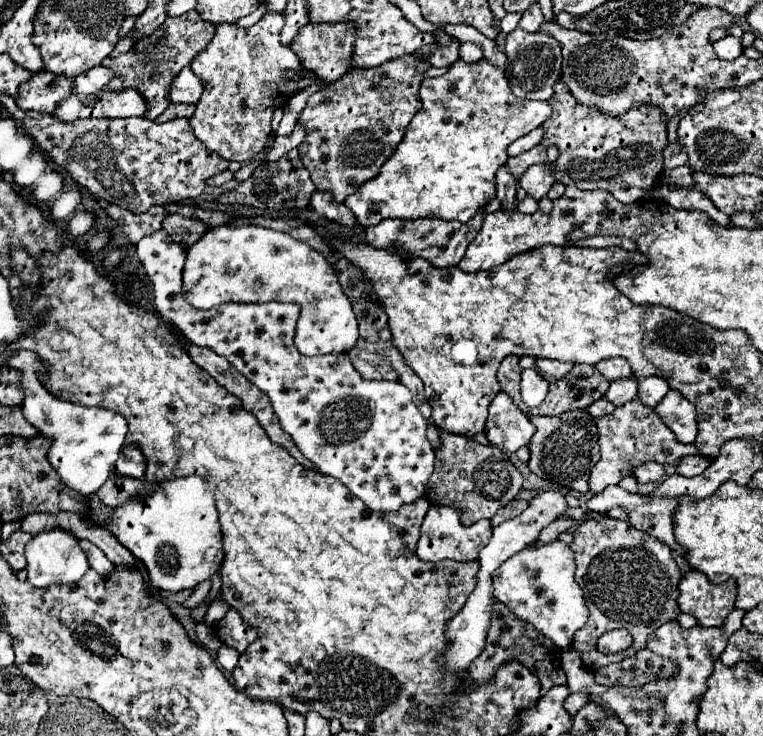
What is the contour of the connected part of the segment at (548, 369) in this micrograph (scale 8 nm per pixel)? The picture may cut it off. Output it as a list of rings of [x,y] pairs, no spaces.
[[[537,359],[535,367],[541,371],[541,377],[547,383],[553,383],[553,381],[565,377],[573,369],[571,363],[561,363],[561,361],[553,361],[553,359]]]

